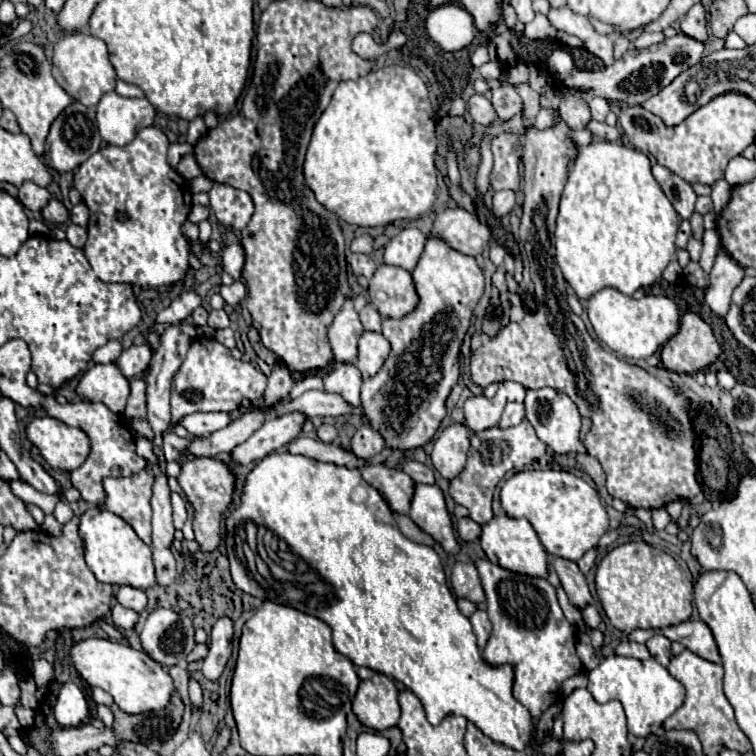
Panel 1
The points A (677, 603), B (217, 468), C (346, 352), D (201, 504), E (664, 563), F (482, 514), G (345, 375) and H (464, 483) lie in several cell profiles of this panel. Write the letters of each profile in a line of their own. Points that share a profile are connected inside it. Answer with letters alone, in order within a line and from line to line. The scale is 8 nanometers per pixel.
A E
B D
C
F H
G

